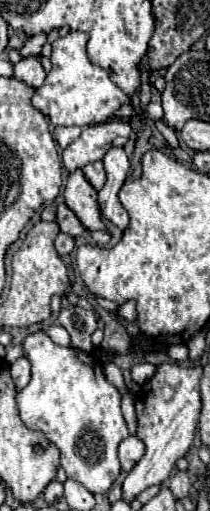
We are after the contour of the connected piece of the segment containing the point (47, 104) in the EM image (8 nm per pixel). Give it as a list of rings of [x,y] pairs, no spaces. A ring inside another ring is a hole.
[[[70,31],[66,37],[52,43],[52,71],[32,97],[32,105],[40,109],[52,125],[88,127],[94,123],[106,123],[122,103],[130,103],[130,97],[110,81],[108,73],[90,63],[86,43],[88,33],[84,31]]]

